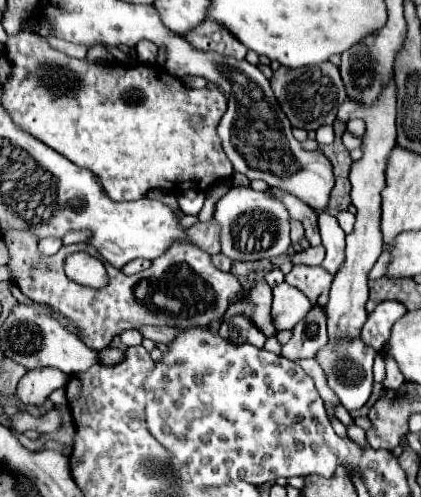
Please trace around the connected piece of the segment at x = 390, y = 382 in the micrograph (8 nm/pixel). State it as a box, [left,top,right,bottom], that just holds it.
[383,358,405,390]

